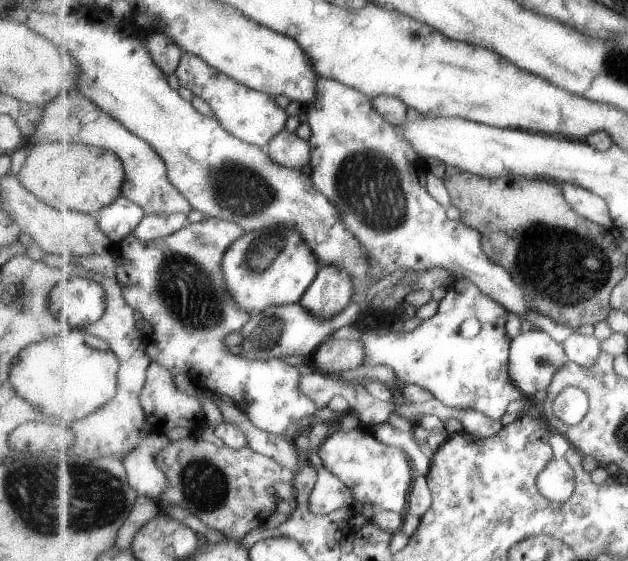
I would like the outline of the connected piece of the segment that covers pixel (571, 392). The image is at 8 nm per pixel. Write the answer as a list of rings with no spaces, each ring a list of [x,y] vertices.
[[[567,386],[555,401],[555,414],[568,424],[579,424],[591,410],[591,395],[581,386]]]

